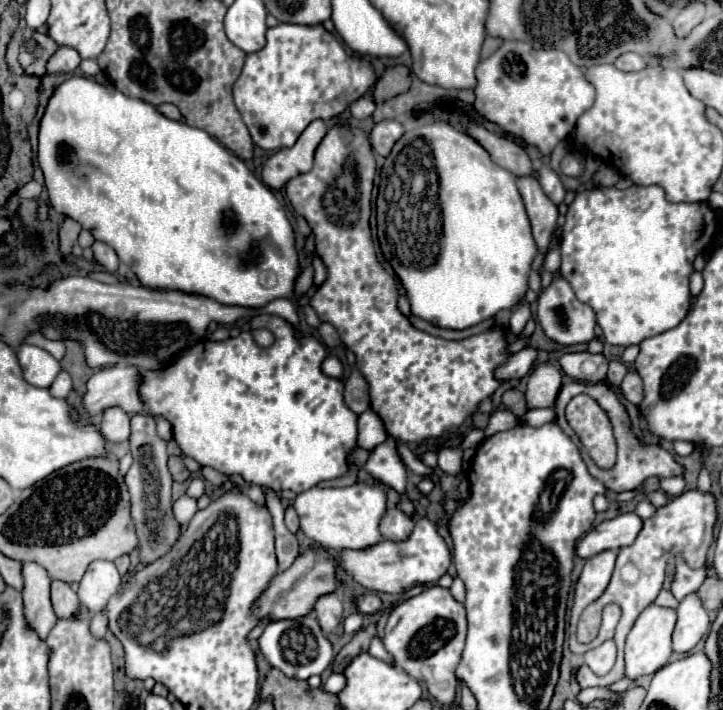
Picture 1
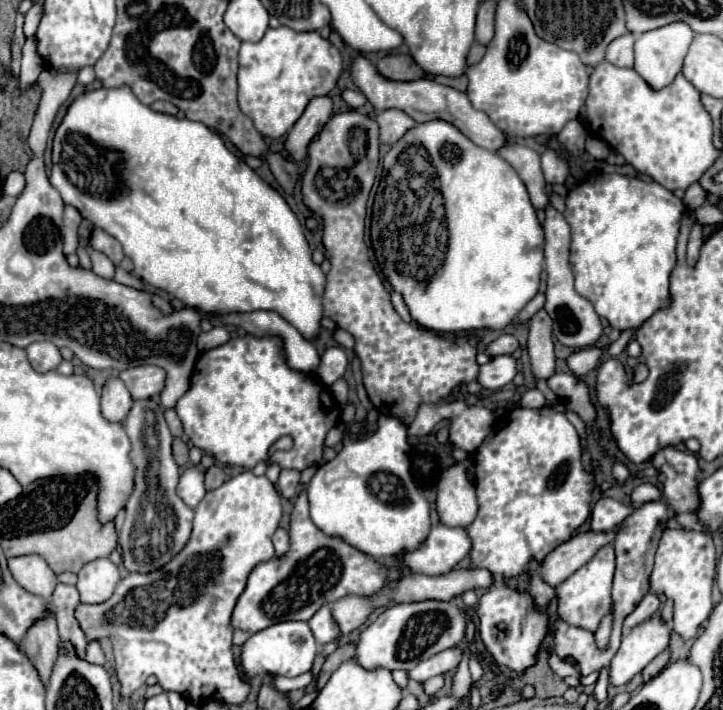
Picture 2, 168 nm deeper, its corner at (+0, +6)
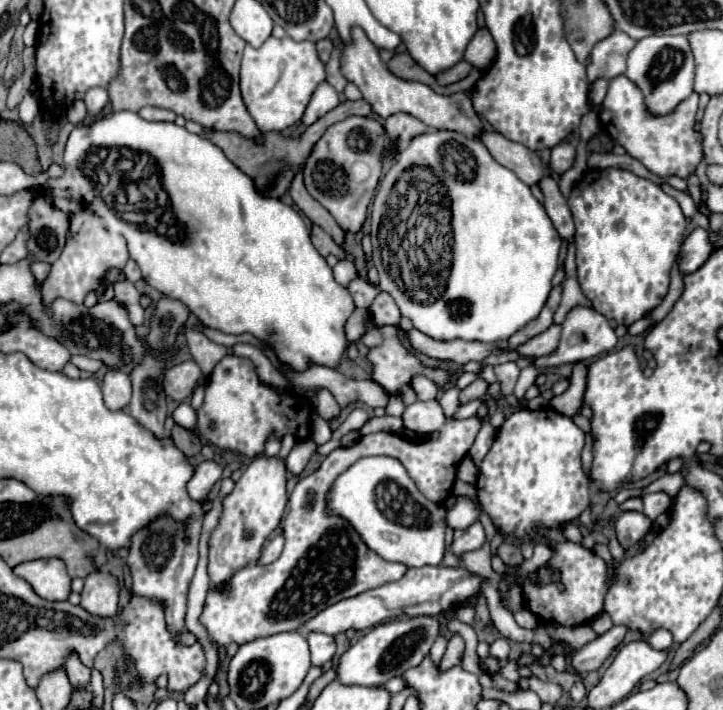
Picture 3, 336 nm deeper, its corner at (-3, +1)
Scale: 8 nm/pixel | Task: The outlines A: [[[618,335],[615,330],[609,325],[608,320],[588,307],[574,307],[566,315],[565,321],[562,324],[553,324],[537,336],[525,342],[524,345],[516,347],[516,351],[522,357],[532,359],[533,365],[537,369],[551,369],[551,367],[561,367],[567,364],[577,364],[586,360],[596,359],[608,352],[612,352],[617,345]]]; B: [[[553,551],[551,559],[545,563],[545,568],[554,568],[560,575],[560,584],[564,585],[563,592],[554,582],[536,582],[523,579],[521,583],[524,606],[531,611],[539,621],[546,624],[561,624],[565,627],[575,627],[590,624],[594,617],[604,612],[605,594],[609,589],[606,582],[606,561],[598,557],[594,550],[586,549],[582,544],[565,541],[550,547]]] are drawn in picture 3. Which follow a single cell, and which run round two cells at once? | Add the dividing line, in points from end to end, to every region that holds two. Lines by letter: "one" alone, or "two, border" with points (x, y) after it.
A: two, border (562, 324), (558, 344), (554, 350), (549, 354), (542, 354), (532, 360)
B: one

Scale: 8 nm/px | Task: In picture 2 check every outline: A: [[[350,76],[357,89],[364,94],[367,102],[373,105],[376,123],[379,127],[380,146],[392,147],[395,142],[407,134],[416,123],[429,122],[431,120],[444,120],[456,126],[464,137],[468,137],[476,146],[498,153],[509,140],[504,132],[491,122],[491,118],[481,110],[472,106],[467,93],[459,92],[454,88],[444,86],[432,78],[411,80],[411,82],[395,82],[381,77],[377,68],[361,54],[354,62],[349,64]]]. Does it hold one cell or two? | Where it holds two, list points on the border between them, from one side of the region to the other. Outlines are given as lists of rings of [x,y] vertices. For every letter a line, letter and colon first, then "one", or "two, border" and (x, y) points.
A: two, border (374, 112), (396, 107), (416, 122)

